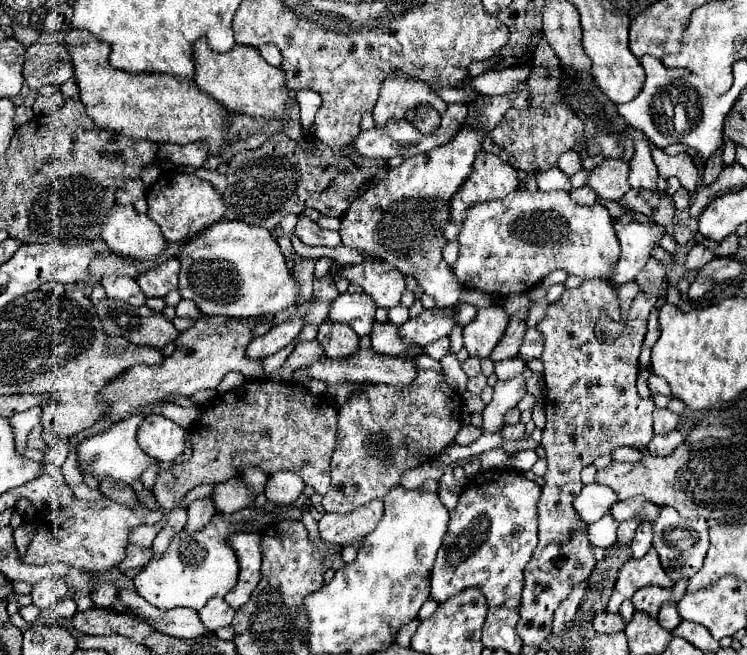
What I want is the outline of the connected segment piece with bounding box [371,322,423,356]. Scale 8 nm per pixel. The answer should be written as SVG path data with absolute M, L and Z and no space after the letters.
M375 322L375 330L371 330L371 348L379 354L389 354L389 356L399 356L399 354L415 356L415 354L423 352L417 346L405 344L399 338L399 326L389 324L389 322L387 324Z

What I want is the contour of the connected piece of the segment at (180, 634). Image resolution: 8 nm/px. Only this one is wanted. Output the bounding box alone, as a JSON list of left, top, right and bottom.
[117,588,207,638]

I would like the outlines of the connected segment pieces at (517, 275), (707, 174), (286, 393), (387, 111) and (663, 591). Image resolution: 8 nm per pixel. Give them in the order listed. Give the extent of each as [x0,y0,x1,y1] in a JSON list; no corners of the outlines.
[[453,188,619,294],[703,146,725,184],[129,380,337,548],[373,74,447,126],[633,580,687,618]]

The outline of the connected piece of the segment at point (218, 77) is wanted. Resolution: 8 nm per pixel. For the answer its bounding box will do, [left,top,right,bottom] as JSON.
[193,38,289,118]

